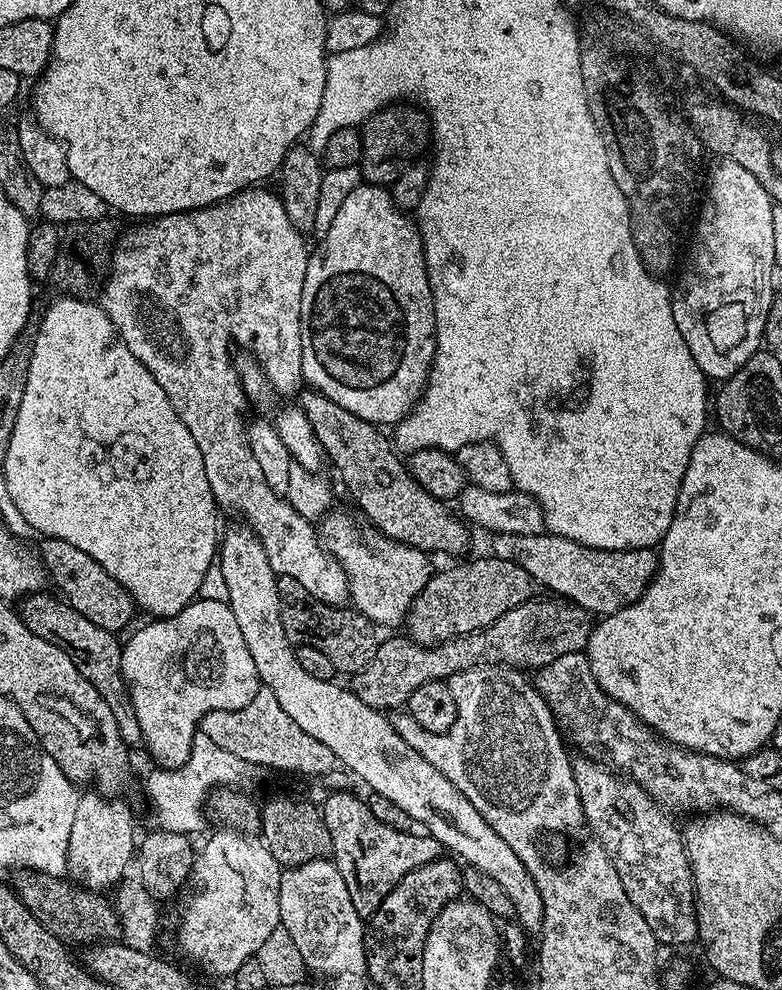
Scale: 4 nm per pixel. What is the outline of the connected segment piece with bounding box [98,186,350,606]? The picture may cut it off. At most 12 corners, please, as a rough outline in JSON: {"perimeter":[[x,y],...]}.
{"perimeter":[[275,191],[136,222],[98,303],[217,505],[323,604],[348,575],[270,490],[228,343],[301,391],[310,255]]}

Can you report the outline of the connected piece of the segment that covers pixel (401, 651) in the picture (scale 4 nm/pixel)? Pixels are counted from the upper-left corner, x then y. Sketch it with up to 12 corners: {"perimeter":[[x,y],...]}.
{"perimeter":[[533,598],[435,646],[381,639],[351,677],[391,713],[431,680],[481,664],[545,668],[584,652],[581,604]]}

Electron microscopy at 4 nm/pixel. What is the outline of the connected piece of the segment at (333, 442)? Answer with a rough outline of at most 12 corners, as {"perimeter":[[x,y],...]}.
{"perimeter":[[301,391],[327,459],[377,531],[467,548],[469,525],[414,482],[377,425]]}

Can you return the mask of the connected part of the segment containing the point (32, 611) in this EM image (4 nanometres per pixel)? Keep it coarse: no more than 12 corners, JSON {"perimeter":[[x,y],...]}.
{"perimeter":[[59,595],[22,600],[26,626],[66,650],[139,745],[117,633]]}

